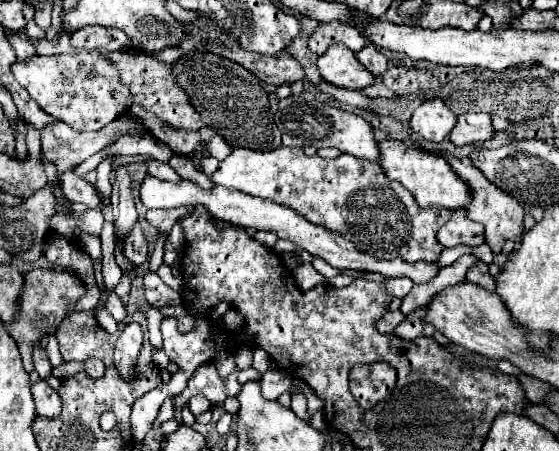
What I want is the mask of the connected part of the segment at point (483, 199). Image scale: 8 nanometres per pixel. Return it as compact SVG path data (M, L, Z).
M436 151L436 153L442 155L450 163L452 171L464 183L468 183L468 187L470 187L470 203L466 205L466 213L468 213L468 217L472 221L484 225L484 229L486 229L486 243L492 247L492 251L500 253L506 239L518 239L520 231L524 229L524 225L522 225L524 223L524 209L520 207L520 203L514 197L510 197L508 193L504 193L502 189L498 189L496 185L492 185L472 163L466 163L464 159L458 159L458 157L454 157L454 155L446 153L446 151Z

